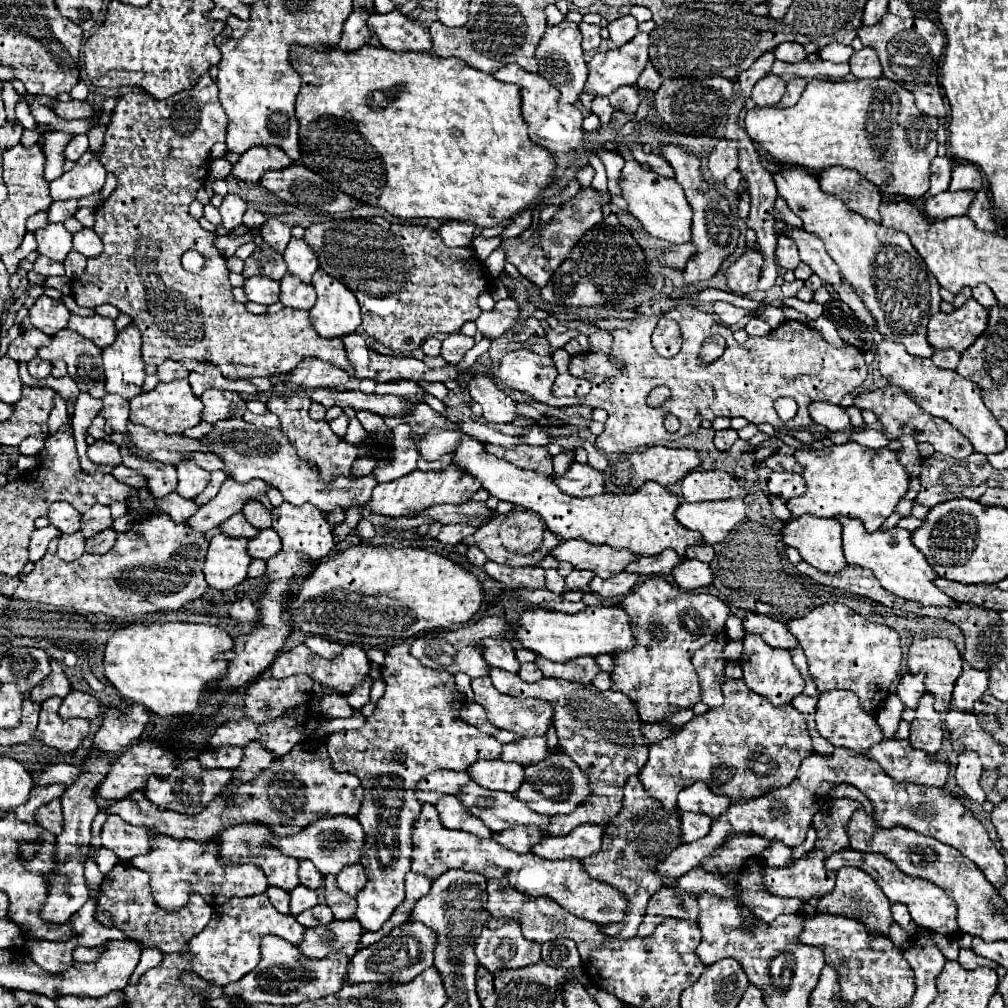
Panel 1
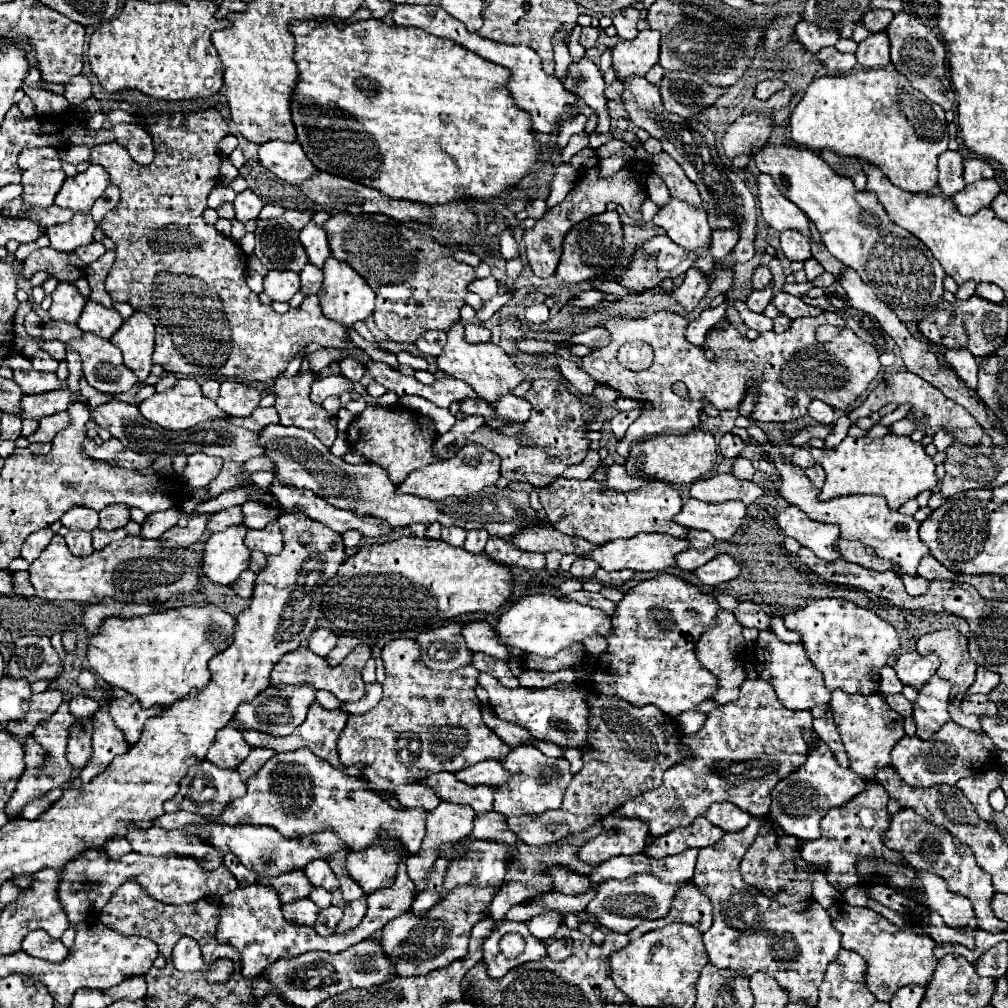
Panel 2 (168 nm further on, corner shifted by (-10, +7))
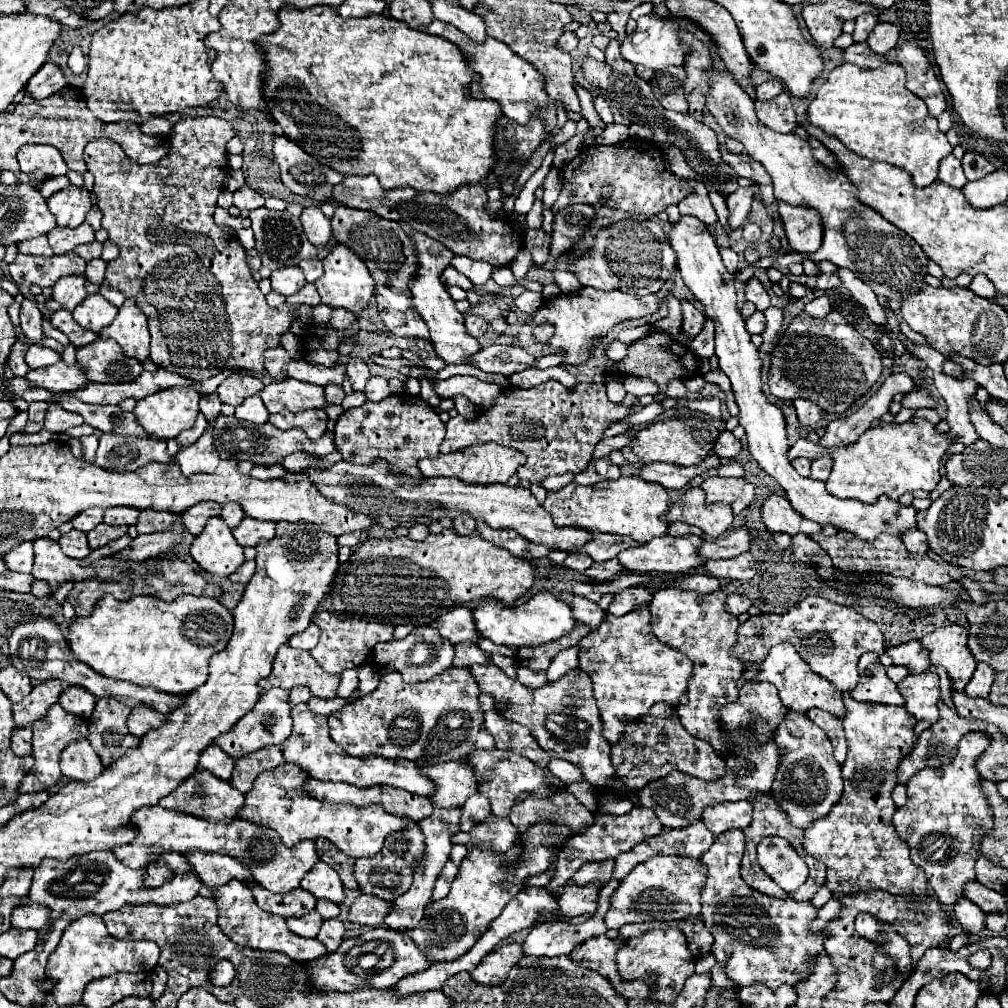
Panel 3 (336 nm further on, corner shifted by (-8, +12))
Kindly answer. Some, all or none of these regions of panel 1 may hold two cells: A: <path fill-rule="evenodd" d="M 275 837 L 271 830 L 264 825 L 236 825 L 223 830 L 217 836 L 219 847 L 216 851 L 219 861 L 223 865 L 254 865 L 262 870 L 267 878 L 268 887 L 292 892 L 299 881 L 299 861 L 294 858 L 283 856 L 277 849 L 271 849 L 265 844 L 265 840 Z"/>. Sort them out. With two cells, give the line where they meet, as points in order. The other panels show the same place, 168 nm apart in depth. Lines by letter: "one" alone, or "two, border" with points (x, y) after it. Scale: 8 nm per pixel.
A: one

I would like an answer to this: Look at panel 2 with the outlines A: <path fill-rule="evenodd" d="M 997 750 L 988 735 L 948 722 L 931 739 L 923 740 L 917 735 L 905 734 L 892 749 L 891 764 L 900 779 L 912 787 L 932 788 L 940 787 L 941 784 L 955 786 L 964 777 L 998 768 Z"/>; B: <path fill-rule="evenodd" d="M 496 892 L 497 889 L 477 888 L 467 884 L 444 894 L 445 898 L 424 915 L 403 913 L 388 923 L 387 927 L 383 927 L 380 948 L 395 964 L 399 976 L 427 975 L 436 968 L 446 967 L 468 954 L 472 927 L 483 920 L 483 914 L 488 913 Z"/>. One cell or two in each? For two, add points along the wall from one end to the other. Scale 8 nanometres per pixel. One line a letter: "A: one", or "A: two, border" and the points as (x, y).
A: one
B: one

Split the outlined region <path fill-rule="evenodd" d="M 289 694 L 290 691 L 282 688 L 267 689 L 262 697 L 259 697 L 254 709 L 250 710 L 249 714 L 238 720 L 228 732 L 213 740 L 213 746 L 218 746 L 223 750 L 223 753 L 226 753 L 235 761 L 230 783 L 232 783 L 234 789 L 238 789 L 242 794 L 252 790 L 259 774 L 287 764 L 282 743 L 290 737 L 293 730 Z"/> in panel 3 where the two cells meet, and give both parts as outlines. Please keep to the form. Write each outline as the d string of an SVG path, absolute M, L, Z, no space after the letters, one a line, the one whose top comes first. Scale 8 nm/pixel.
M273 687L267 689L262 697L259 697L254 709L250 710L249 714L244 715L241 720L238 720L228 732L215 738L212 745L218 746L223 750L223 753L226 753L234 761L238 761L239 758L246 757L246 755L266 747L282 745L286 738L290 737L293 730L289 694L290 691L282 688Z
M282 745L269 746L235 761L230 783L242 794L252 790L259 774L286 765Z

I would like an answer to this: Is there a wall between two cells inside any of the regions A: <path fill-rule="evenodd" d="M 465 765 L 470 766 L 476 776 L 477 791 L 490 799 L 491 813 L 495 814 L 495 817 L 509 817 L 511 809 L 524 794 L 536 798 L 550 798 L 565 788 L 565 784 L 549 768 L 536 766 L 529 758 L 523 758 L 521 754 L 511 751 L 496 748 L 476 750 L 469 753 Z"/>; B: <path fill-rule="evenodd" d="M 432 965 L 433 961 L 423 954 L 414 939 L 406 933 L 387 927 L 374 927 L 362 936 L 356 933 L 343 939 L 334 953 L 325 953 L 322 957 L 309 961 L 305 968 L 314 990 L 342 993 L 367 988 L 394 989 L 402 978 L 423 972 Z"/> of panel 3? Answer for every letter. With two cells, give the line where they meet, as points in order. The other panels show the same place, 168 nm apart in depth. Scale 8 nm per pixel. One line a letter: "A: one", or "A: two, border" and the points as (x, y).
A: one
B: one

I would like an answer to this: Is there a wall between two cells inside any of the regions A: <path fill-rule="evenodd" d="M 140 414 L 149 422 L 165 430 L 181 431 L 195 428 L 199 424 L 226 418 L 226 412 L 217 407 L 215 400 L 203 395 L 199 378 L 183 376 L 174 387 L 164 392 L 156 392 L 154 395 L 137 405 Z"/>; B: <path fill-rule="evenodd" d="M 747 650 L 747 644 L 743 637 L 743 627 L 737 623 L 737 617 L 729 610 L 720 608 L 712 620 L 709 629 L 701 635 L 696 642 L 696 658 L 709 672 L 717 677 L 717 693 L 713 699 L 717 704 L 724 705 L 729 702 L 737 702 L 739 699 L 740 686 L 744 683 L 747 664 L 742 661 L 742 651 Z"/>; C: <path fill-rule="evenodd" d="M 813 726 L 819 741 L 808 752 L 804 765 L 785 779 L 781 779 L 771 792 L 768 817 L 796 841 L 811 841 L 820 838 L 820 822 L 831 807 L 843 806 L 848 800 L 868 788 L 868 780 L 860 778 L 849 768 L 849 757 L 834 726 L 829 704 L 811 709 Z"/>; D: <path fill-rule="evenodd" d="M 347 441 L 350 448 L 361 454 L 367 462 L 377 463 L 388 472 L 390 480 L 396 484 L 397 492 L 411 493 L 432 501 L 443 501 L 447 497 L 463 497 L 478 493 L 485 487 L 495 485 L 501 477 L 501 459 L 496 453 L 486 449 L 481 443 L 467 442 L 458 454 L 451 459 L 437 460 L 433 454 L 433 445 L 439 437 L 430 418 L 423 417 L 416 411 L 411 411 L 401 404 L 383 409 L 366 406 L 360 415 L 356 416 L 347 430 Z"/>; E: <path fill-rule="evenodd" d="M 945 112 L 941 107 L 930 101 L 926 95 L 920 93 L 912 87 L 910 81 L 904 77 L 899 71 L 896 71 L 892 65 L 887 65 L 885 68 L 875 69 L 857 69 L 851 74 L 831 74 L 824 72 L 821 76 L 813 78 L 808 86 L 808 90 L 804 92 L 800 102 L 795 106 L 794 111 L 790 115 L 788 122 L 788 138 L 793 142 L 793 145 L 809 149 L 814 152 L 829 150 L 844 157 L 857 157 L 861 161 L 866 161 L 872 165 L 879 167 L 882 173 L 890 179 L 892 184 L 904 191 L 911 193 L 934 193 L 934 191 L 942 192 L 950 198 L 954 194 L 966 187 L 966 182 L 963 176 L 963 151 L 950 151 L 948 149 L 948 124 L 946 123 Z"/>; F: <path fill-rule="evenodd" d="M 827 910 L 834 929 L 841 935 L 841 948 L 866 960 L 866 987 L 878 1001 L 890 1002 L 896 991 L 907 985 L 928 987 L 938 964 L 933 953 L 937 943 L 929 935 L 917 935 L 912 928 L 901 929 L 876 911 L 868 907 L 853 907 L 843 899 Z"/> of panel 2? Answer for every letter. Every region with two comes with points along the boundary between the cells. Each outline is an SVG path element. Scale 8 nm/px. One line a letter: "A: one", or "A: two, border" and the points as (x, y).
A: one
B: one
C: two, border (819, 740), (829, 748), (835, 759), (842, 766), (848, 768)
D: two, border (437, 460), (416, 468), (396, 485)
E: two, border (947, 150), (944, 150), (936, 159), (938, 169), (937, 188)
F: one

